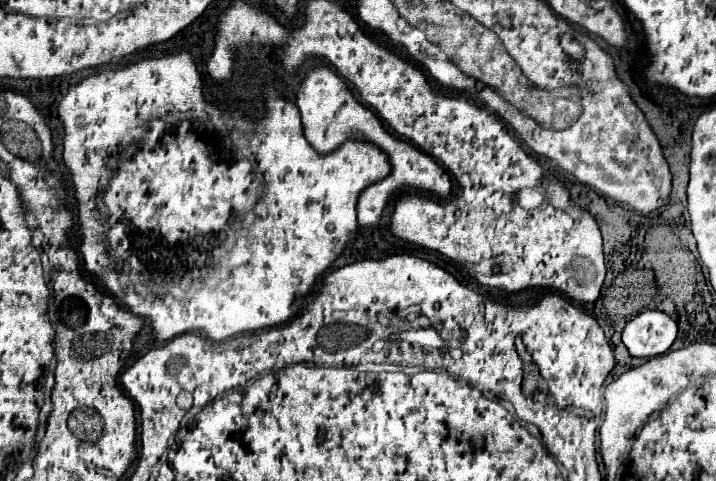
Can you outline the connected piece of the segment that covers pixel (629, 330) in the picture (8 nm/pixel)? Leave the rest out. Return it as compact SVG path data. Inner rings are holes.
M659 310L637 314L623 330L623 344L631 356L653 358L665 354L677 338L677 324Z

